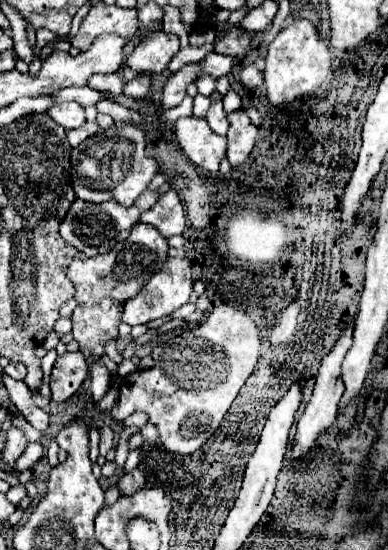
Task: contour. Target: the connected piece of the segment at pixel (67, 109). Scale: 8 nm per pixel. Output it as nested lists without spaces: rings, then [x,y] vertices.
[[[68,102],[68,104],[56,104],[48,110],[50,118],[60,124],[62,128],[80,128],[86,122],[84,116],[84,108],[78,106],[76,102]]]

